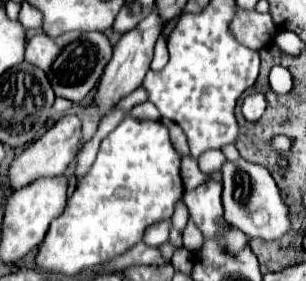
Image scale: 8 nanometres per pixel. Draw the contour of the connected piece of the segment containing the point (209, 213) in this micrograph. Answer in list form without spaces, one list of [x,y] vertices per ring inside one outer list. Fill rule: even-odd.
[[[208,181],[192,191],[186,191],[182,201],[188,207],[194,225],[202,231],[204,239],[220,241],[234,255],[248,245],[248,237],[240,229],[224,223],[222,183]]]

